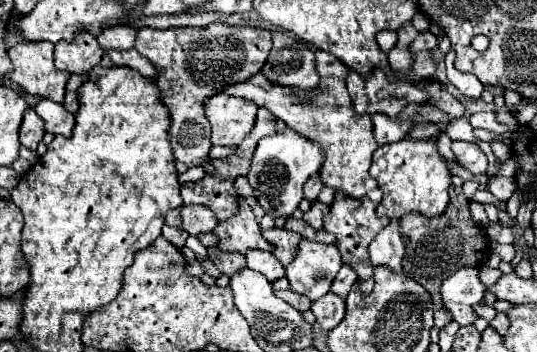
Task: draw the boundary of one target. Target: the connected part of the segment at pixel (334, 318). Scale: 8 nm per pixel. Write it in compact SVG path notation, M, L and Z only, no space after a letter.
M326 293L318 301L314 301L310 307L322 331L332 331L344 319L344 309L346 309L344 299L340 299L334 293Z

